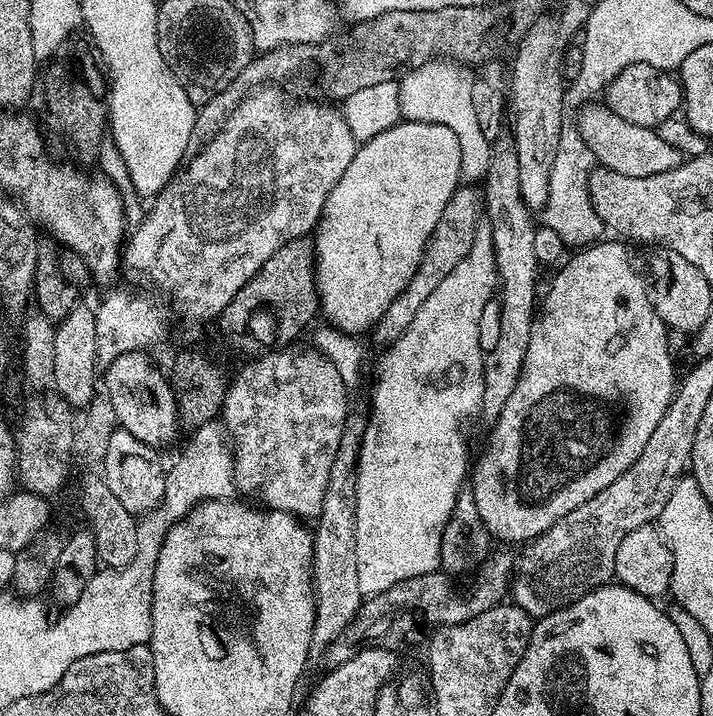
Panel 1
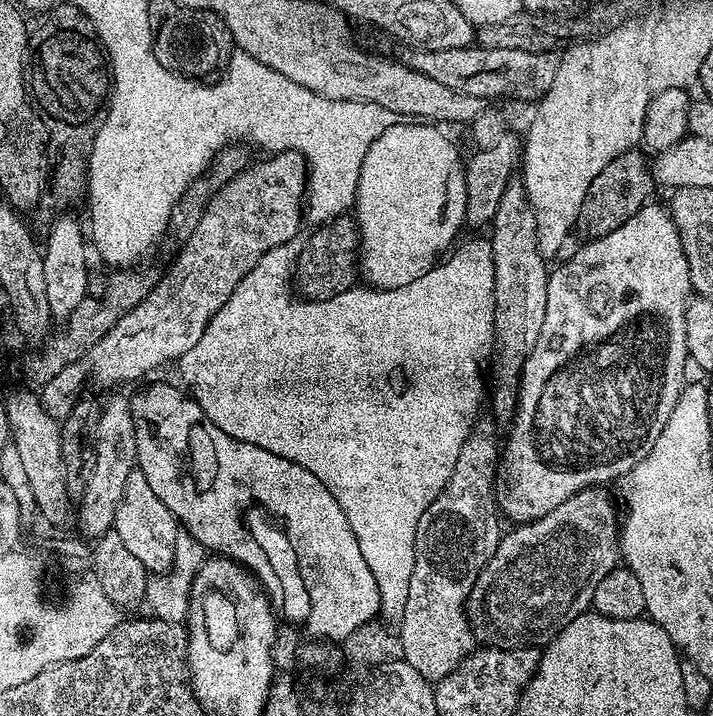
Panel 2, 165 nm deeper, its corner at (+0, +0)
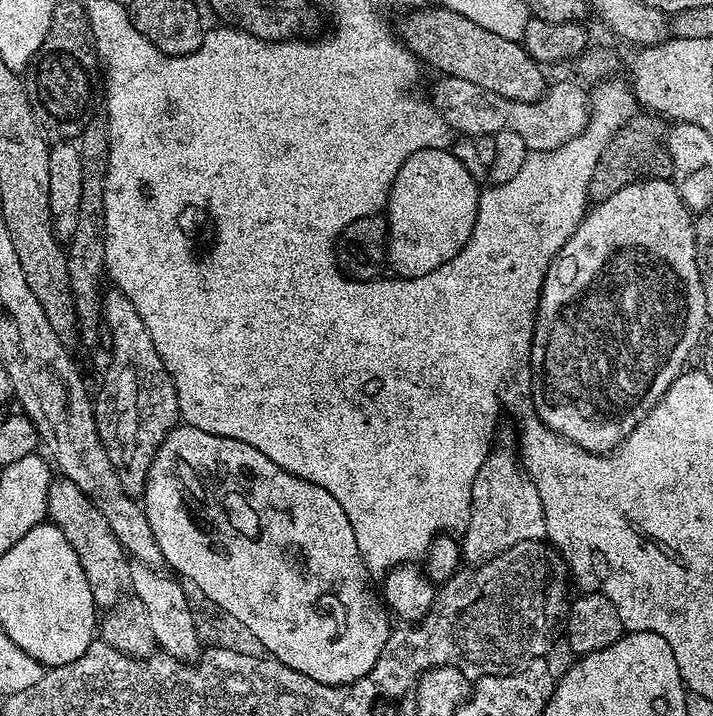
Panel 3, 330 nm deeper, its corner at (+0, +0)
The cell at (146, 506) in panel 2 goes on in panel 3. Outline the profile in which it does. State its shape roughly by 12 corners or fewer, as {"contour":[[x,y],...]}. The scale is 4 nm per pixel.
{"contour":[[133,563],[131,591],[146,606],[159,649],[195,661],[202,651],[185,585]]}

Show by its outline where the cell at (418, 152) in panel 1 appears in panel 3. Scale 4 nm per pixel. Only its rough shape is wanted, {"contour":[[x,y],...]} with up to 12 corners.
{"contour":[[448,148],[402,162],[386,205],[397,277],[466,246],[481,189]]}

